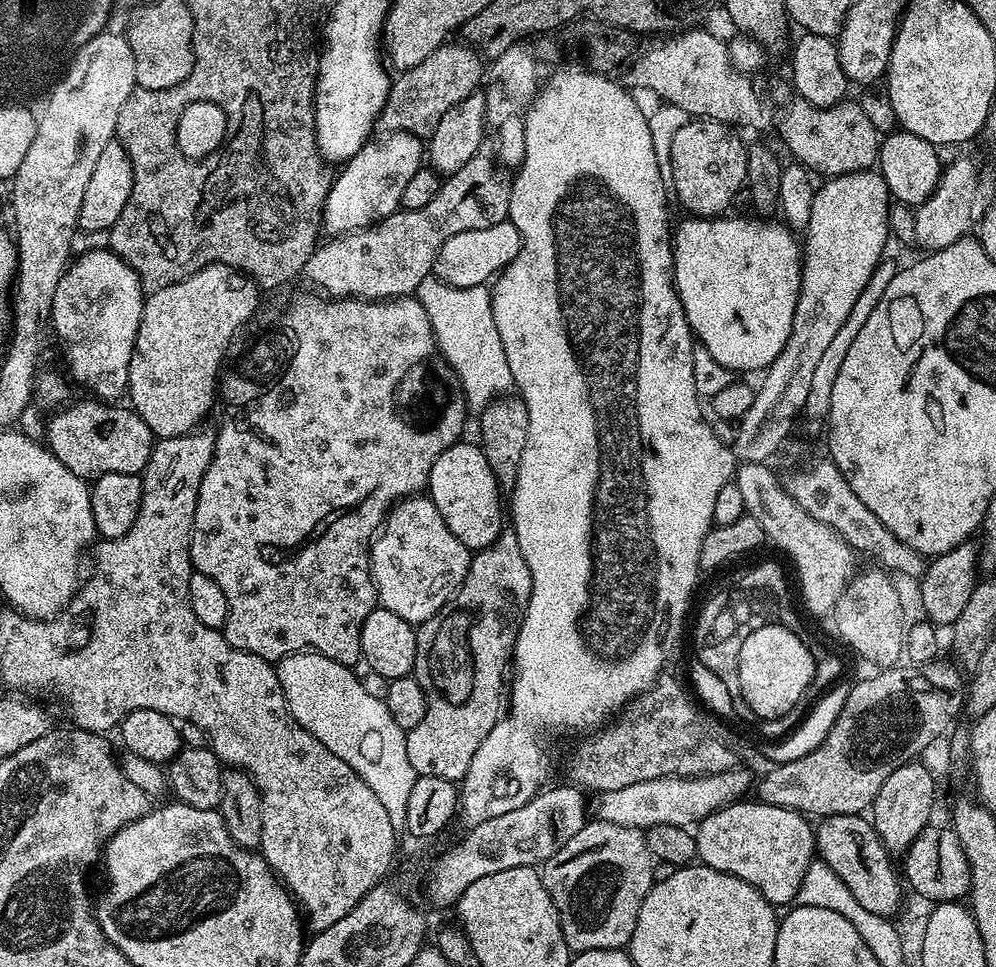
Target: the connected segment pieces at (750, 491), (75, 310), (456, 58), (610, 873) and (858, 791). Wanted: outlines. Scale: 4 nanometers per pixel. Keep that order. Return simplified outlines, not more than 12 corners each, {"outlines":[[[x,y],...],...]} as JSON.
{"outlines":[[[762,462],[737,465],[744,511],[827,617],[855,551]],[[107,247],[69,263],[50,328],[67,375],[116,402],[146,289]],[[445,42],[389,85],[377,127],[427,138],[486,68]],[[599,818],[540,873],[569,951],[627,947],[647,835]],[[961,669],[853,683],[825,740],[754,784],[809,818],[867,813],[961,711]]]}

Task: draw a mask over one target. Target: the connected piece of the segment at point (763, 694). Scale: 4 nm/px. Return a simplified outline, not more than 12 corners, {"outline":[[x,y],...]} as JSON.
{"outline":[[764,622],[738,678],[757,721],[804,700],[815,660],[803,635]]}

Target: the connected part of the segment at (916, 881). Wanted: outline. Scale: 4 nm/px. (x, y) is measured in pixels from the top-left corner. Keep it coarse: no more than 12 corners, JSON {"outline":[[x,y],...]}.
{"outline":[[929,826],[903,853],[924,900],[963,901],[970,862],[951,827]]}

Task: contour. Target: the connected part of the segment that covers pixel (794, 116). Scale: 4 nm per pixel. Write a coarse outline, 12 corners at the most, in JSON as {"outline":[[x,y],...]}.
{"outline":[[799,98],[776,128],[820,178],[866,171],[881,137],[855,99]]}

